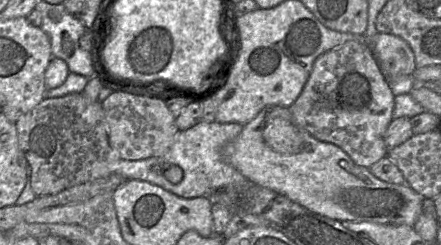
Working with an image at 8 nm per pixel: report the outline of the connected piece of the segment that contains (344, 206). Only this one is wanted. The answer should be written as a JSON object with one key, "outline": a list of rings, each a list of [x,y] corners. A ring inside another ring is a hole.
{"outline":[[[268,105],[255,118],[243,125],[241,133],[222,149],[223,158],[239,171],[247,180],[281,194],[291,201],[315,212],[338,221],[371,222],[376,224],[407,225],[413,227],[423,212],[425,198],[410,186],[391,184],[375,177],[369,168],[357,165],[348,154],[338,146],[320,141],[299,127],[289,107]],[[281,117],[293,126],[300,139],[299,151],[282,154],[271,149],[263,139],[263,129],[267,119]]]}

